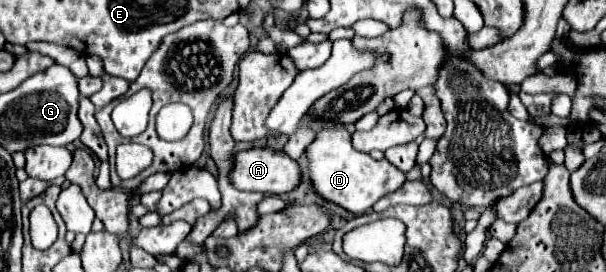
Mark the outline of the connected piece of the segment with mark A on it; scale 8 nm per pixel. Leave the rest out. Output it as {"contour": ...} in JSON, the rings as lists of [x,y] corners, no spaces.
{"contour":[[[256,147],[256,149],[240,151],[236,155],[234,171],[230,173],[230,179],[236,185],[236,189],[240,189],[240,191],[258,191],[264,195],[286,195],[300,185],[302,171],[300,171],[298,163],[294,159],[290,159],[284,151]]]}

